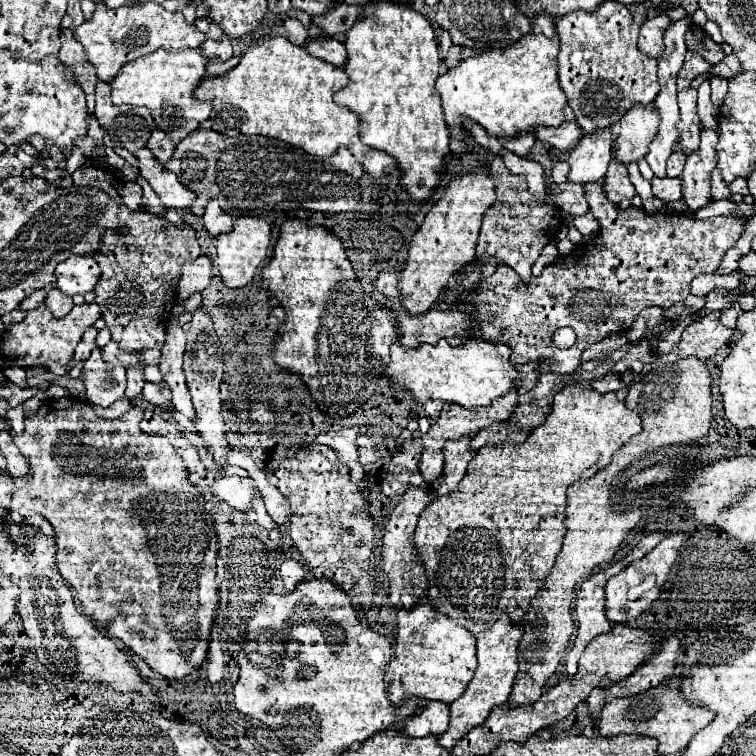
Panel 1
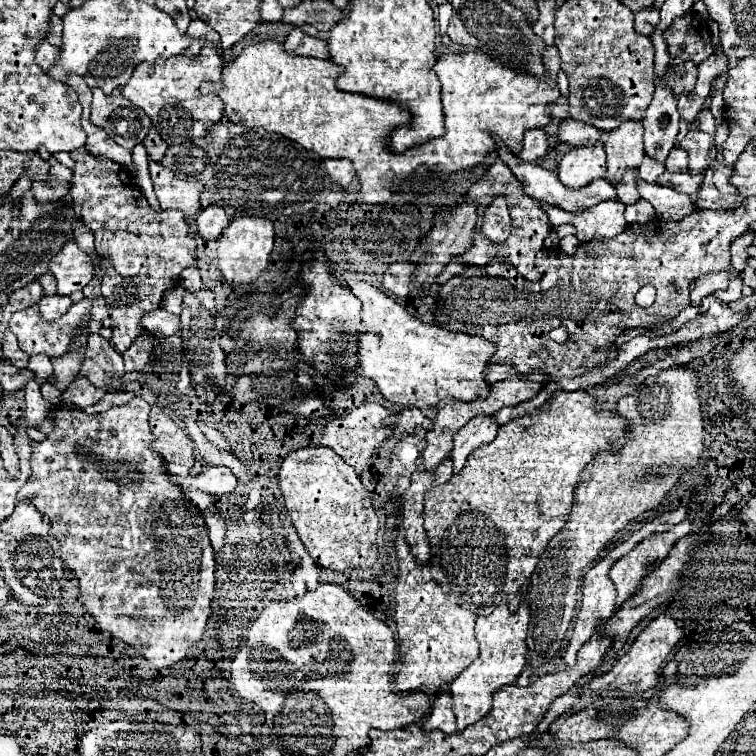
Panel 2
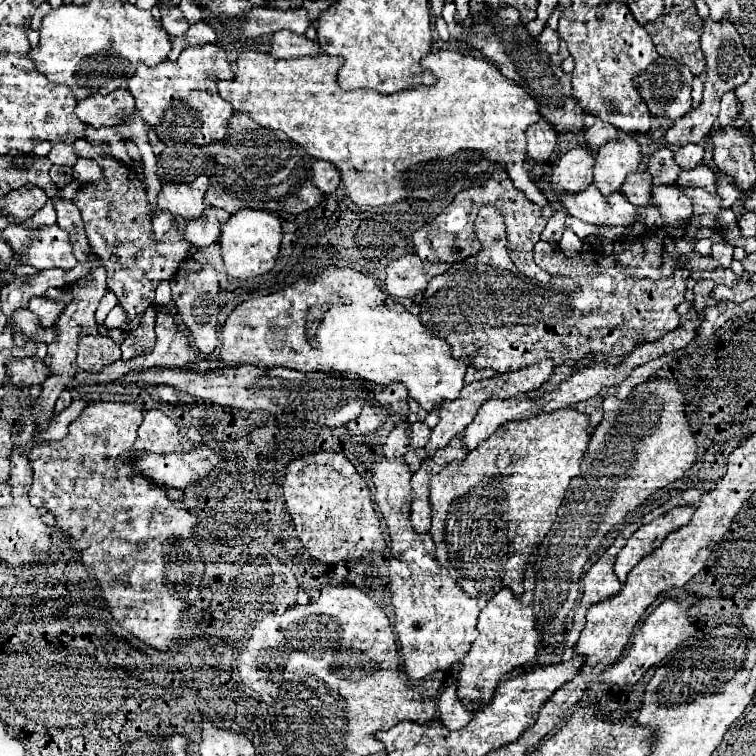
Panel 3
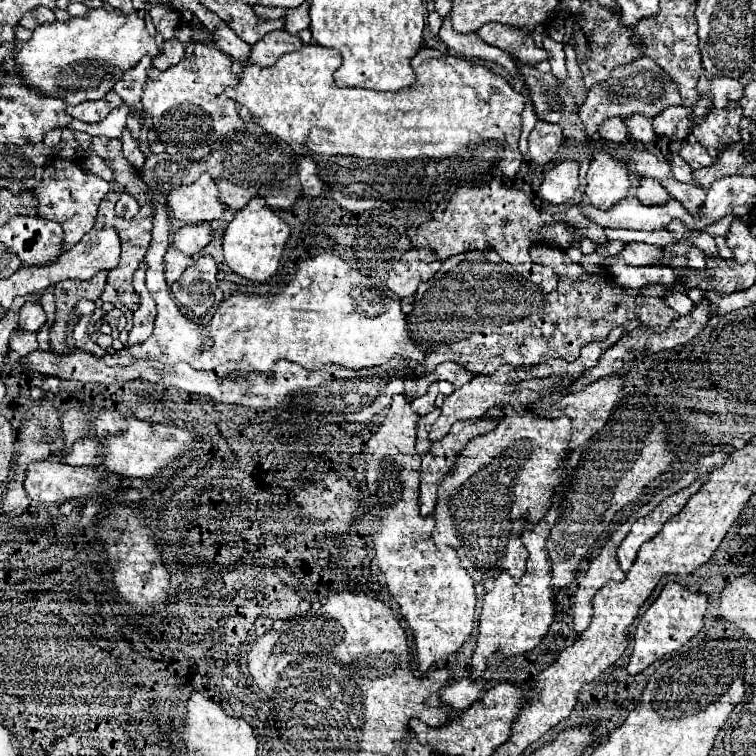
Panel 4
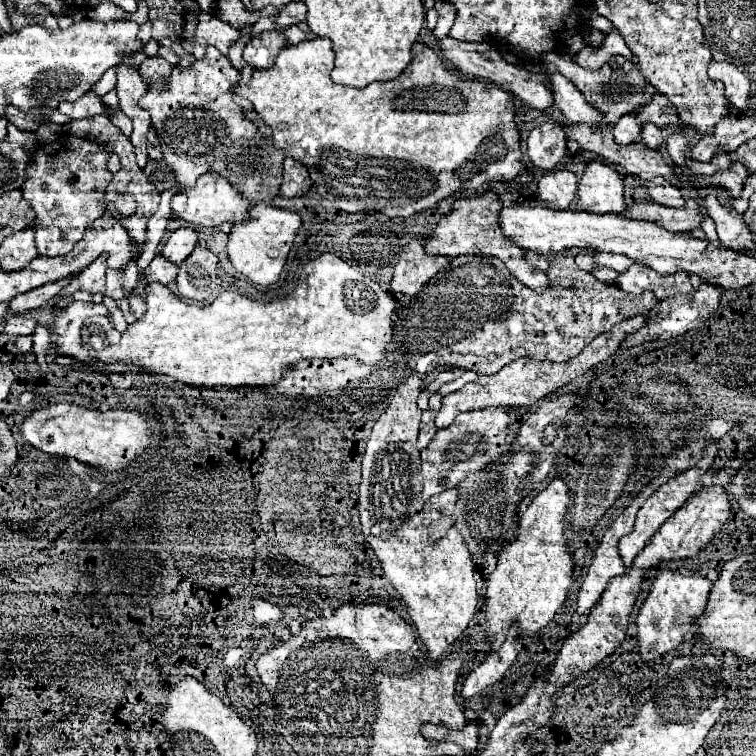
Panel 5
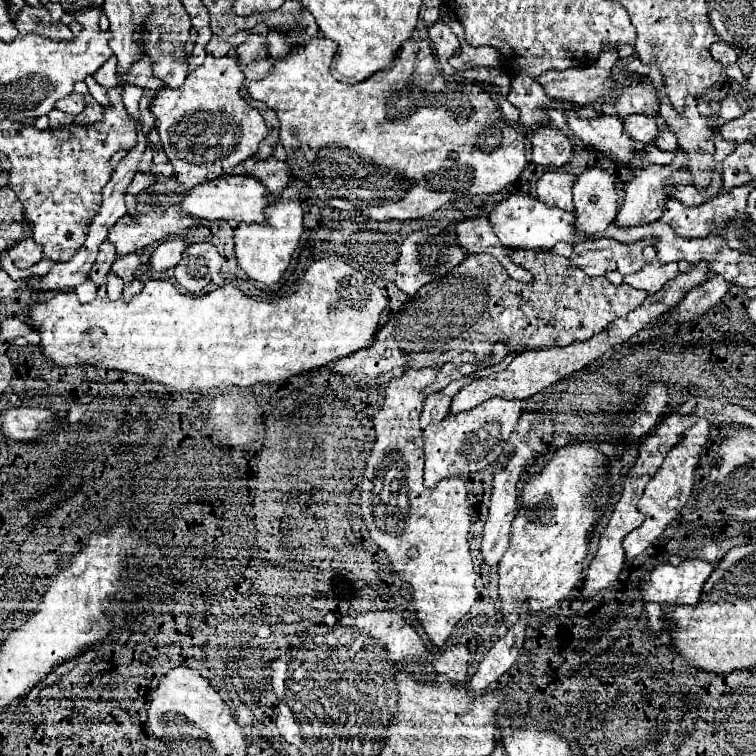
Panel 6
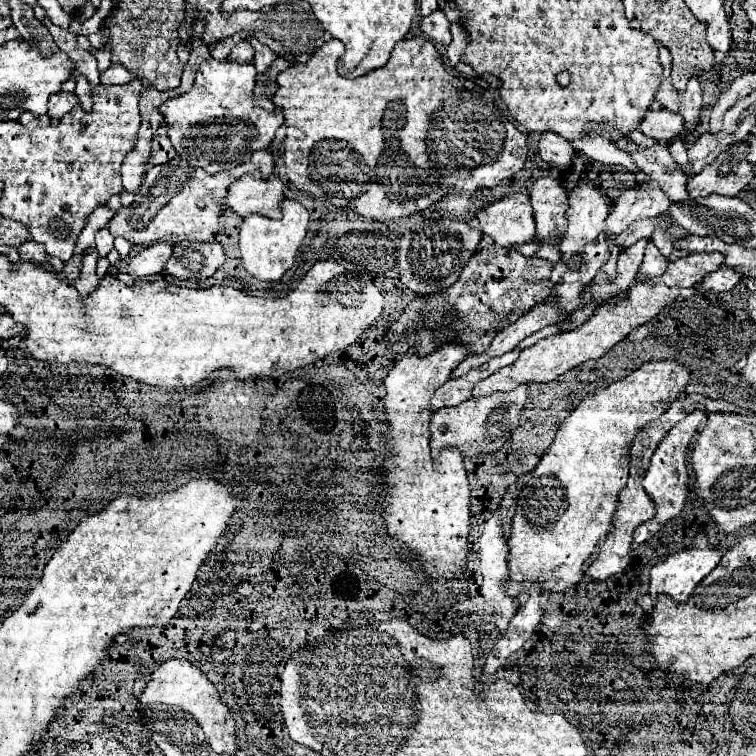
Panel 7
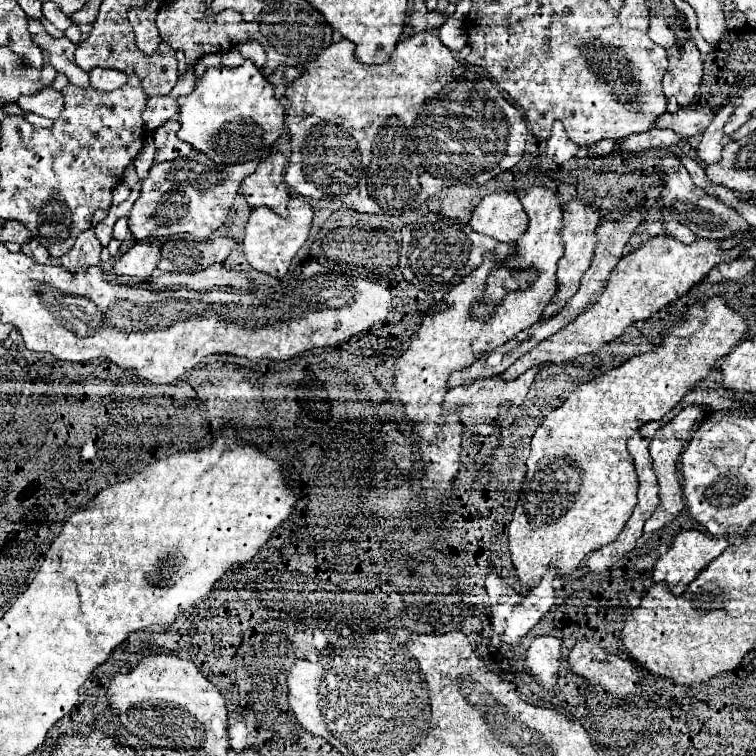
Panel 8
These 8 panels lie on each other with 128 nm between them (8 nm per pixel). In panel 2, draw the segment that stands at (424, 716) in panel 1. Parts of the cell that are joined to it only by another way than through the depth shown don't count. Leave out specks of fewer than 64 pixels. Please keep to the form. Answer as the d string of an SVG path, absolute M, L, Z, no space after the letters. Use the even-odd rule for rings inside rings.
M440 694L430 710L430 716L422 722L422 730L442 730L444 734L456 732L456 716L452 712L452 698L450 694Z

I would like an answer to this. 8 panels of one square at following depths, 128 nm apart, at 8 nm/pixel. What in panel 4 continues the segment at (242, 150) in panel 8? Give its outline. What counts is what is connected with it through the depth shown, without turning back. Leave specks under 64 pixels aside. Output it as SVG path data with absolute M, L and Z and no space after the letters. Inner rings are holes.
M196 44L192 58L182 58L176 66L170 66L168 70L148 68L148 80L144 84L142 104L144 104L144 110L152 116L152 128L156 130L158 140L166 146L168 154L204 158L210 150L222 144L222 138L216 138L216 134L220 136L220 134L228 134L230 130L242 130L244 122L238 116L236 102L224 94L224 88L234 82L230 66L232 66L232 60L216 46ZM146 262L134 274L134 288L140 294L140 308L134 312L134 328L130 330L130 336L126 342L128 348L146 342L152 334L154 320L156 320L156 304L144 284L144 272L146 272Z

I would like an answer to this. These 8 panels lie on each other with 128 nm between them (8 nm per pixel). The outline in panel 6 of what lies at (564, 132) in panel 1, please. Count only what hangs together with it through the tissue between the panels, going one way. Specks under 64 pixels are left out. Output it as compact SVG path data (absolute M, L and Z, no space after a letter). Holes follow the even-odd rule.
M634 114L634 116L624 118L624 132L628 132L628 136L632 136L634 142L652 144L658 134L658 126L652 116Z

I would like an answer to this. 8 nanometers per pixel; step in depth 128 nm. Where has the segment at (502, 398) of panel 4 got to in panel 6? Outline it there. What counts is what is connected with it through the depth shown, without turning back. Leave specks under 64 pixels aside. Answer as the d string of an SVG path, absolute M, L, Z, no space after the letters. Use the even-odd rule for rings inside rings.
M696 264L690 272L686 274L678 274L674 280L670 280L660 292L656 294L650 294L642 306L638 306L636 310L632 310L626 318L620 318L620 320L614 320L606 330L598 332L596 336L592 336L590 340L586 342L576 342L572 346L566 346L566 348L544 348L544 350L524 350L520 352L504 370L500 372L494 372L486 378L478 378L478 380L472 380L470 384L466 384L464 388L460 388L460 392L452 398L452 404L450 404L450 414L458 414L458 412L464 412L464 410L470 410L470 408L476 408L478 404L494 398L494 396L500 396L500 398L506 398L506 400L526 400L530 396L534 396L536 392L542 392L546 390L548 386L552 386L554 382L562 380L564 376L572 374L572 372L578 372L582 370L586 364L590 364L592 360L600 358L606 350L614 348L616 344L622 344L626 342L630 336L634 336L638 330L642 330L646 324L650 324L652 320L656 320L660 314L668 312L670 308L674 308L688 292L688 288L694 288L698 286L702 280L708 278L708 270L706 270L706 264Z

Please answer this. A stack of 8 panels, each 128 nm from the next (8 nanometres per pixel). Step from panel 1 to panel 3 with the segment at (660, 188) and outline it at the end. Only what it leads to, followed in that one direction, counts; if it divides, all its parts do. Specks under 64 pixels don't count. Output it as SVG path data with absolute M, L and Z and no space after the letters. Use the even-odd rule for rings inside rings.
M698 164L696 168L692 170L682 170L678 174L678 180L676 180L678 186L684 186L684 188L694 188L694 186L700 186L708 192L716 192L716 174L712 172L712 168L708 168L706 164Z

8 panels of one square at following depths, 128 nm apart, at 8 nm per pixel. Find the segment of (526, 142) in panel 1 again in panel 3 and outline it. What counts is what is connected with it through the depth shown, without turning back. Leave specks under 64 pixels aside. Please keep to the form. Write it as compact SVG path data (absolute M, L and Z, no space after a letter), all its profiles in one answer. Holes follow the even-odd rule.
M540 120L536 124L532 124L526 130L526 138L528 138L528 150L526 154L538 162L544 162L550 158L554 146L556 146L556 138L558 134L550 128L550 124L546 120Z

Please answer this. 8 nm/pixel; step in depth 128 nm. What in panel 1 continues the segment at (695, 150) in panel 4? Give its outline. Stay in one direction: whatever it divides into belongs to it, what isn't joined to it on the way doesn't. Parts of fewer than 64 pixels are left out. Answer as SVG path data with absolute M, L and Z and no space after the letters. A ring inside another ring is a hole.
M674 152L674 154L668 158L668 162L666 162L668 176L670 176L670 178L680 178L684 164L686 164L686 156L684 156L682 152Z

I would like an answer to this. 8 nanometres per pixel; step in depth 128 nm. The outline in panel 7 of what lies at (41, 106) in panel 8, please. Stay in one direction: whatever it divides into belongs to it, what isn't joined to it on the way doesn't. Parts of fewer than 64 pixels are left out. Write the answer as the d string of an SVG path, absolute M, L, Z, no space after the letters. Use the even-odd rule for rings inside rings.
M60 92L60 94L54 94L50 100L48 100L48 116L54 118L62 118L64 114L68 114L74 106L78 104L78 98L74 92Z

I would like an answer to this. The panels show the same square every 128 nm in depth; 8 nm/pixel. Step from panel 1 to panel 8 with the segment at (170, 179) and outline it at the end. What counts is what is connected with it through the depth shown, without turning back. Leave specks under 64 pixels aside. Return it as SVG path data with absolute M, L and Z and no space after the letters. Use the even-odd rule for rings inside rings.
M270 156L262 160L256 172L242 182L240 194L246 198L250 208L266 206L276 214L286 216L290 188L284 182L284 156Z

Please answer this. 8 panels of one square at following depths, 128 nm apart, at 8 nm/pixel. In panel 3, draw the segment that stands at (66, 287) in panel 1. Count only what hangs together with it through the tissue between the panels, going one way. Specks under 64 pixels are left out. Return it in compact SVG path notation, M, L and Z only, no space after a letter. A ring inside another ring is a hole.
M12 224L4 230L4 236L8 244L18 254L22 254L24 264L36 266L40 270L46 270L46 268L72 270L76 266L68 232L64 232L56 224L44 226L40 230L30 230L30 228Z

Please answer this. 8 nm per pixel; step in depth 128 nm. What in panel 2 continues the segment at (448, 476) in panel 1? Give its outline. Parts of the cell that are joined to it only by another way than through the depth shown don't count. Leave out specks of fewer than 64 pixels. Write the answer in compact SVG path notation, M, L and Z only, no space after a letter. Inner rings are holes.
M476 416L462 430L458 430L454 434L454 448L450 452L454 474L458 474L464 468L468 454L484 444L490 444L496 438L496 432L498 424L492 416Z

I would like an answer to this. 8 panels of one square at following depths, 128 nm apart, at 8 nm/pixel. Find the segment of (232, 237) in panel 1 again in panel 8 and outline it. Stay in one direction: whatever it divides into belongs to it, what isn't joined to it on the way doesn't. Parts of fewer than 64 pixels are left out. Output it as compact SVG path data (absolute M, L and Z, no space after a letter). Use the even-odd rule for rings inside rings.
M290 198L286 218L278 216L270 208L254 208L250 214L250 220L246 224L246 234L244 234L244 242L242 242L242 250L246 254L248 264L258 272L282 278L288 272L290 260L294 258L294 254L306 242L306 238L310 234L310 224L312 224L312 208L302 198Z

